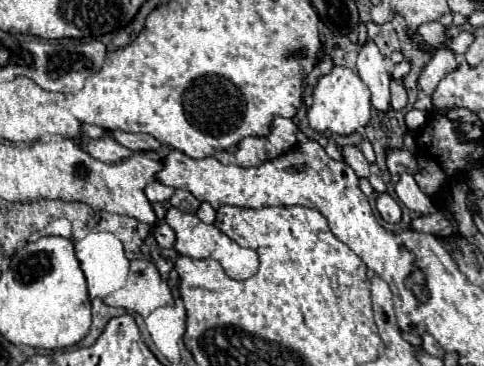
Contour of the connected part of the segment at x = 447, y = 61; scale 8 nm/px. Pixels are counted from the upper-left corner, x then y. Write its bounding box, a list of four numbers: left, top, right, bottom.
[419,49,457,93]

